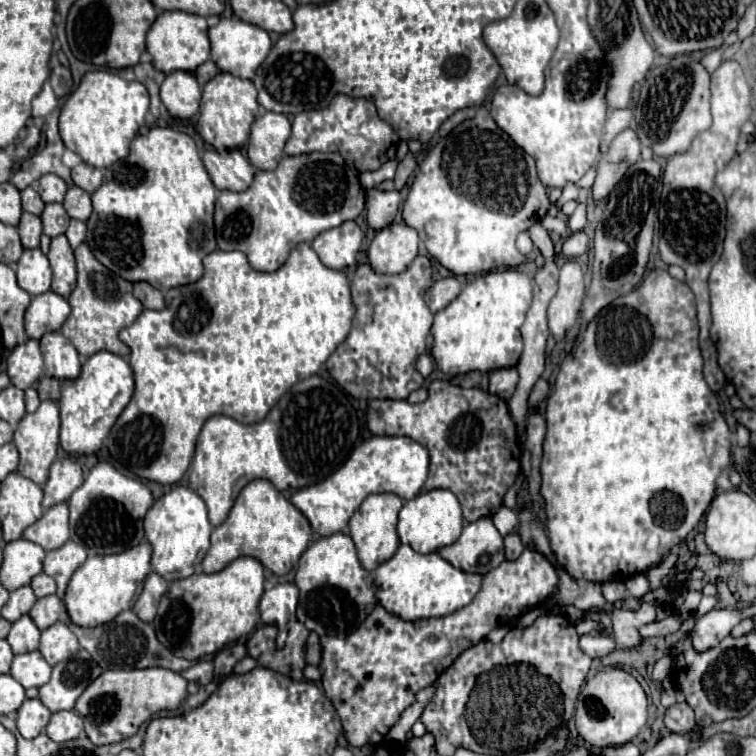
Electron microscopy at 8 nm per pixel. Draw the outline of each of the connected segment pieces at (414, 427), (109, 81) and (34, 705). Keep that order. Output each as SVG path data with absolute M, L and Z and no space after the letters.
M441 379L431 381L427 391L429 397L421 405L411 405L407 401L391 401L391 399L369 401L369 409L367 409L369 431L375 435L405 435L419 441L421 445L427 445L431 453L431 467L423 491L431 491L431 489L453 491L463 507L463 517L467 521L477 521L479 517L495 515L503 505L503 497L507 489L515 483L521 471L519 437L515 423L509 415L507 401L495 397L493 393L481 389L463 389Z
M91 71L83 75L79 87L65 101L61 109L61 117L59 117L59 133L67 149L81 155L81 159L89 163L91 167L105 169L105 167L111 167L115 161L127 157L129 143L137 135L139 127L143 125L147 111L149 111L149 91L145 89L143 83L125 81L111 71Z
M27 699L17 715L17 729L25 739L37 737L51 719L51 711L39 699Z

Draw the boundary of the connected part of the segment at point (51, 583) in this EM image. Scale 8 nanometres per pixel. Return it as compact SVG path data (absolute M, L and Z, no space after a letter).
M39 573L33 581L31 581L31 589L37 597L45 597L45 595L51 595L55 593L55 579L49 577L47 573Z

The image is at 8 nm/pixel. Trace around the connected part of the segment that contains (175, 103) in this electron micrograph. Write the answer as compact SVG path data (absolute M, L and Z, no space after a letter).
M173 71L161 83L161 101L173 117L189 119L199 111L201 87L197 85L195 73Z

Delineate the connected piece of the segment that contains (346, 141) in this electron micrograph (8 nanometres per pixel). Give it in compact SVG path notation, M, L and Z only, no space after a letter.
M337 95L329 107L319 111L303 111L295 115L293 119L293 133L289 141L285 143L287 155L303 155L313 151L337 151L345 161L351 161L351 165L357 171L375 171L379 169L387 159L395 159L399 137L393 131L391 125L379 119L373 101L367 99L353 99L347 95Z

